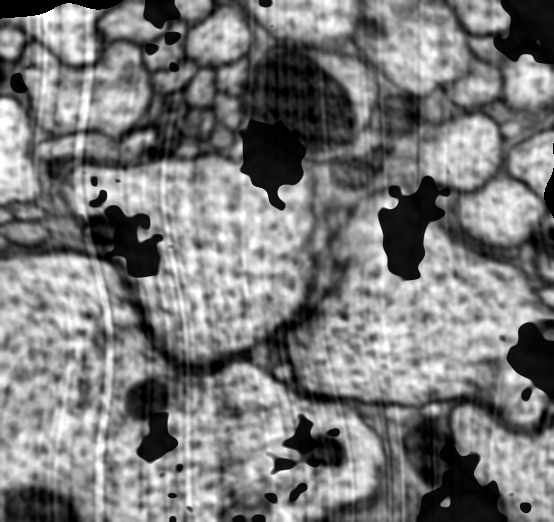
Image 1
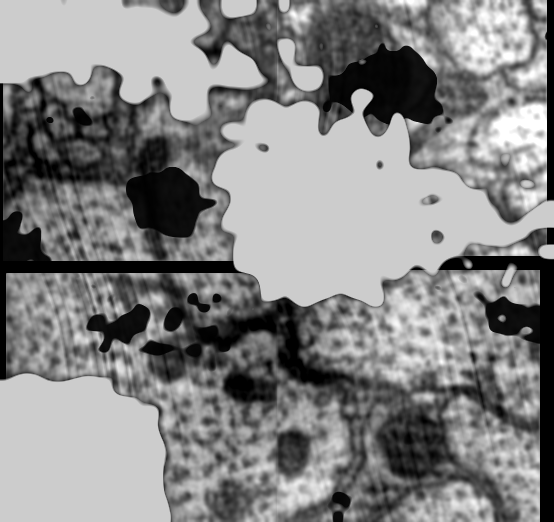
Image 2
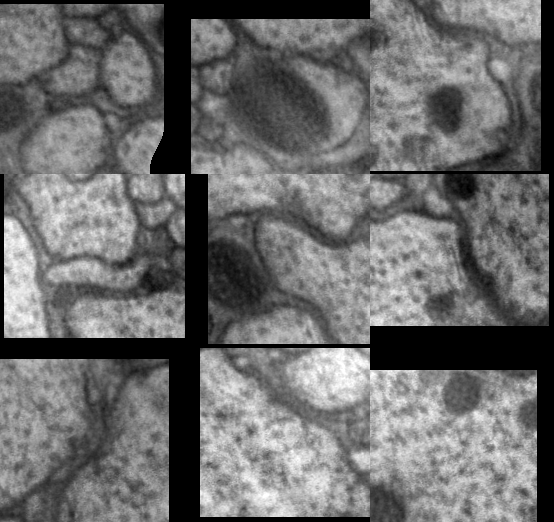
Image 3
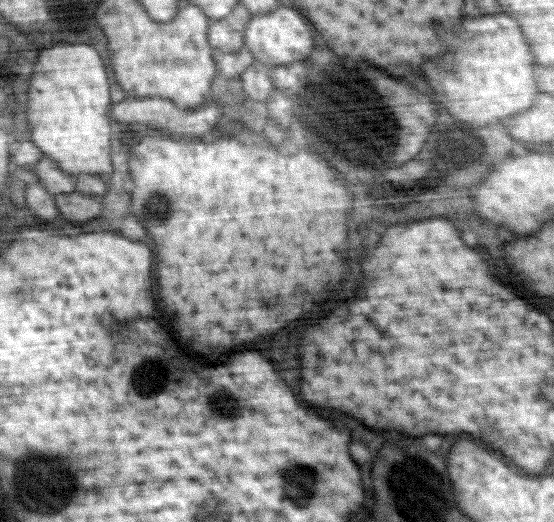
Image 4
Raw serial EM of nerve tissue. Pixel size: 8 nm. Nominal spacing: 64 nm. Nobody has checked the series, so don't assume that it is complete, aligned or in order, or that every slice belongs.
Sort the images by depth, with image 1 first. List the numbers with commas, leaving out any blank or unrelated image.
1, 2, 4, 3

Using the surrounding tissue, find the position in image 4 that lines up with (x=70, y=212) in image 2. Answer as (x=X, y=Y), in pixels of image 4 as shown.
(x=61, y=263)

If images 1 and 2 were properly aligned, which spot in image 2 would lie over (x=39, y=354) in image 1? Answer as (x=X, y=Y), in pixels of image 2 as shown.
(x=71, y=292)

